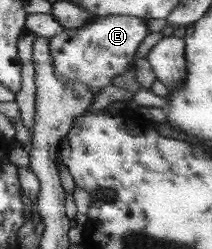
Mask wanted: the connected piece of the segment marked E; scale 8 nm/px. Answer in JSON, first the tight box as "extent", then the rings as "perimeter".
{"extent":[50,16,147,94],"perimeter":[[[97,16],[81,28],[66,28],[50,38],[51,54],[54,55],[54,67],[62,82],[85,82],[99,94],[103,88],[111,85],[111,78],[125,74],[132,68],[137,51],[147,36],[147,19],[132,16]]]}

